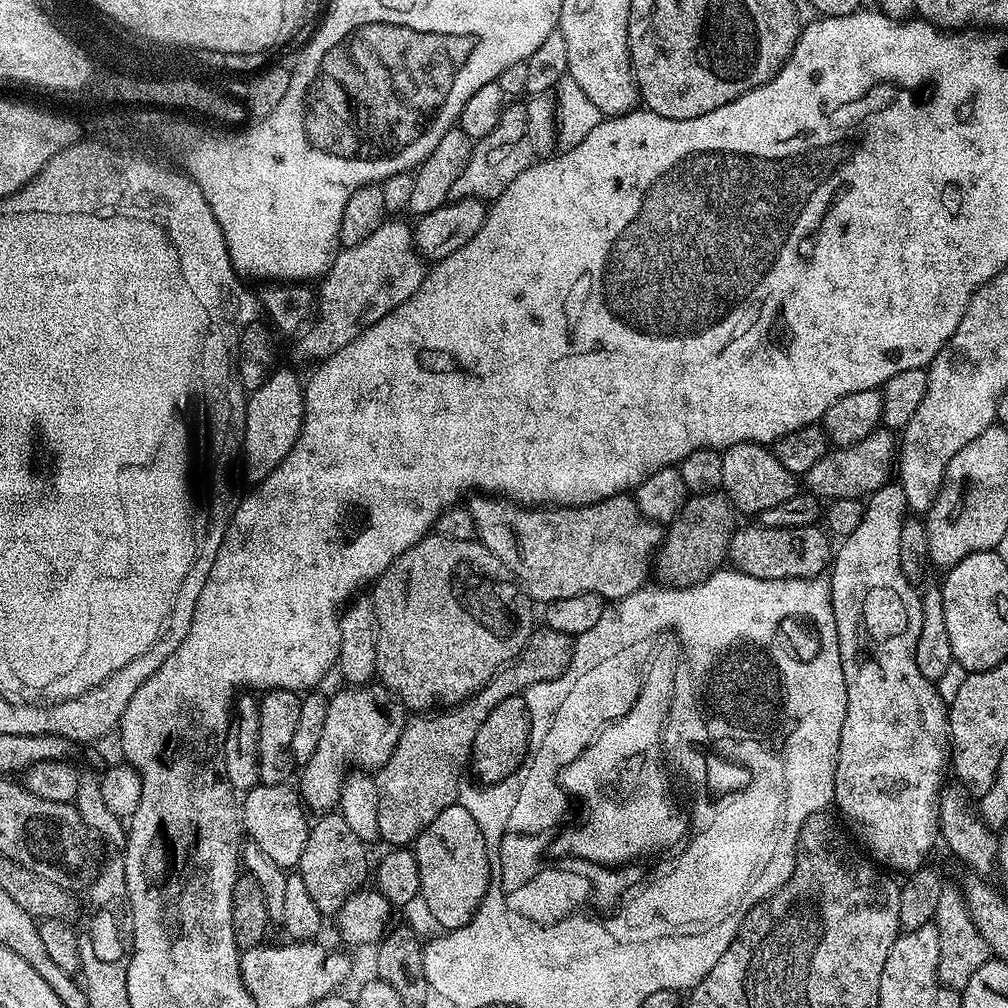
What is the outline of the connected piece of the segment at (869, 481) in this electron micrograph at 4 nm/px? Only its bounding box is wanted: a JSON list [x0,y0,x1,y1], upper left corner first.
[802,430,898,502]

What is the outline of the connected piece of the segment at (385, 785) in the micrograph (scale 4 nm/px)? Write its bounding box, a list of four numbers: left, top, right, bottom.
[374,626,573,845]

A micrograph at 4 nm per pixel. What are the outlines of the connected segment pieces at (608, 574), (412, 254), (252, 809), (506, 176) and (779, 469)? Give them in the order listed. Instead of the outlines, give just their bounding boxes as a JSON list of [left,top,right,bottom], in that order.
[[466,494,662,602],[297,218,425,360],[238,783,310,870],[449,102,534,201],[722,444,798,514]]

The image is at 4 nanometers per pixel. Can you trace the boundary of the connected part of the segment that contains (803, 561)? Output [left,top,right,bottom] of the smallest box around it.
[728,522,834,580]

